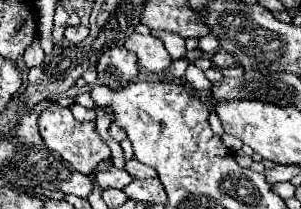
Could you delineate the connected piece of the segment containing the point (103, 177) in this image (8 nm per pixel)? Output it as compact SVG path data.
M112 166L106 172L96 172L96 180L102 188L124 188L132 182L132 176L126 170L118 170Z

